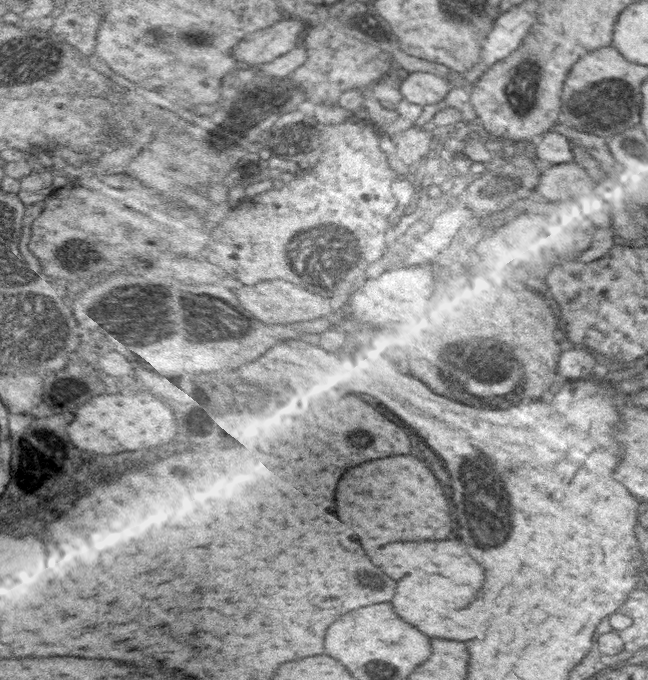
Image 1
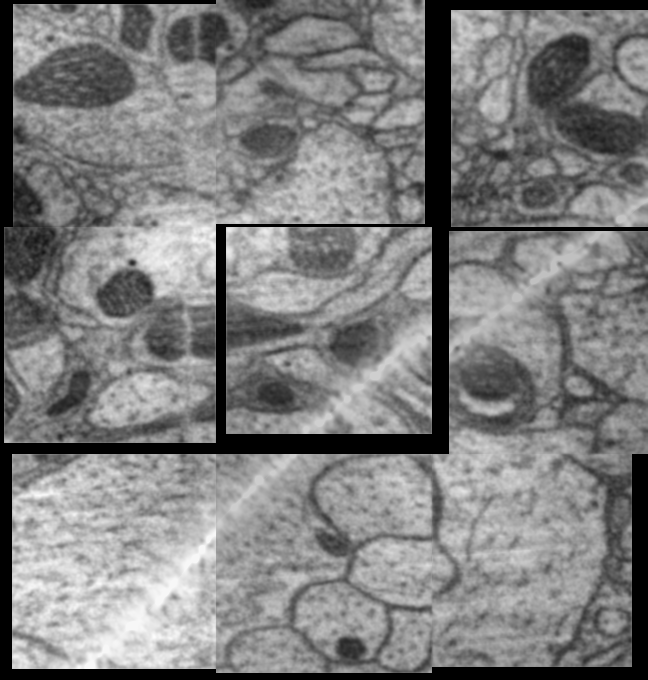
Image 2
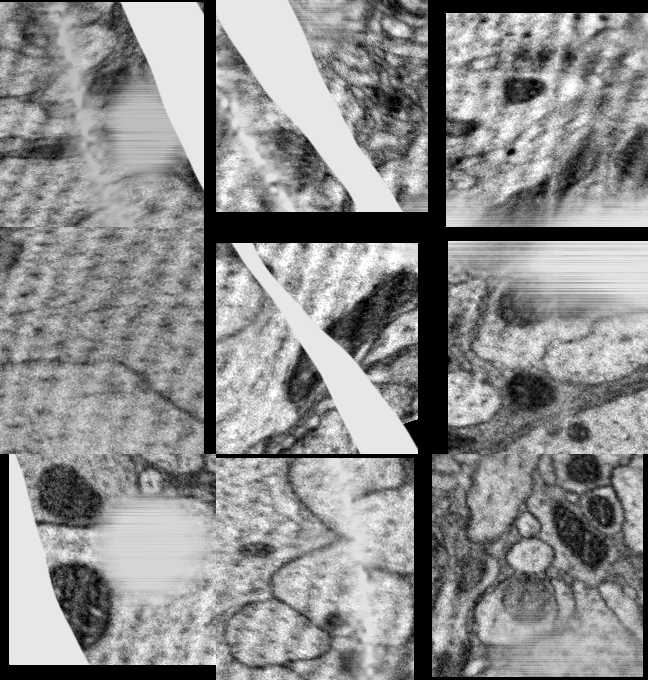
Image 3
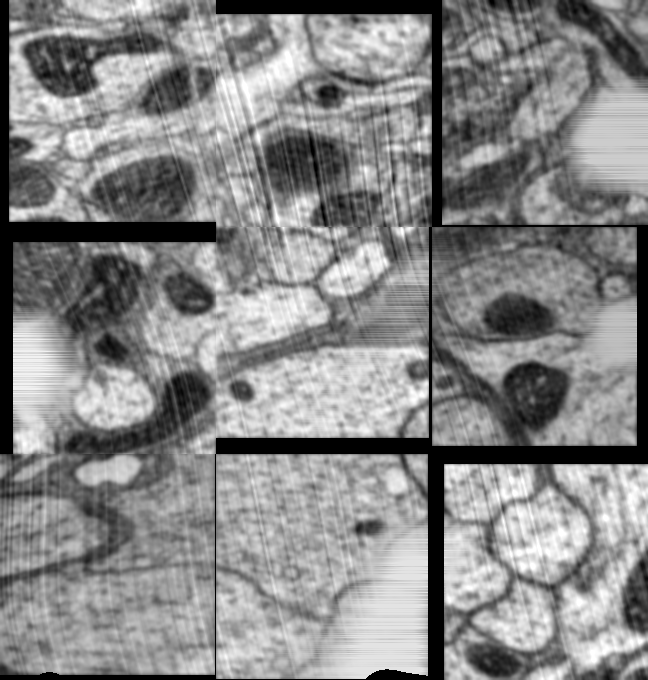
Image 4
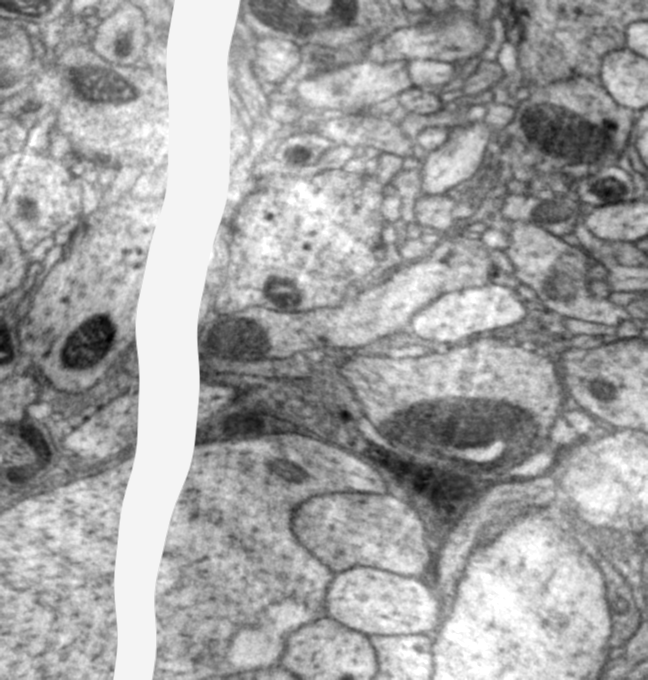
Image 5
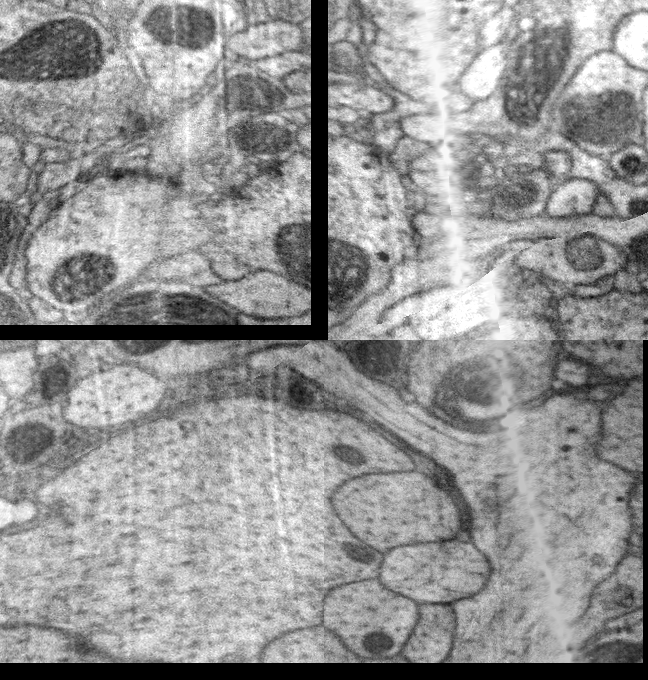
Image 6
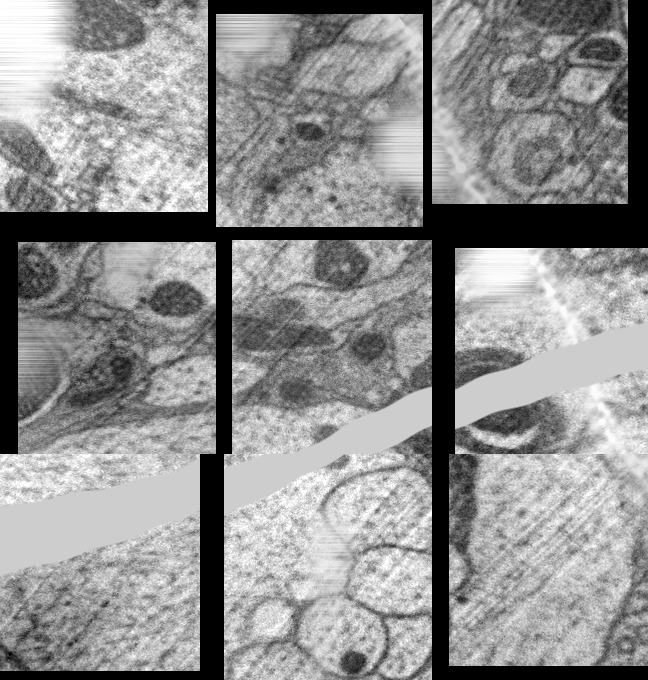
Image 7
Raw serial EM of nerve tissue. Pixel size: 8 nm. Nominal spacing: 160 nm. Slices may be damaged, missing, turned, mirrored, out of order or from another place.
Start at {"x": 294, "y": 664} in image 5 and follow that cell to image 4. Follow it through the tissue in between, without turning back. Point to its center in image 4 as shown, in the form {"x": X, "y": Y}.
{"x": 459, "y": 570}

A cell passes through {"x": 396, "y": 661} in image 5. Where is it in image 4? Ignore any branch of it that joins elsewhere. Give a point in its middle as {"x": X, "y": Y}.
{"x": 527, "y": 622}

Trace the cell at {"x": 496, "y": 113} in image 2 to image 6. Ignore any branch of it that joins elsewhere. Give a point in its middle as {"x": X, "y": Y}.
{"x": 483, "y": 80}

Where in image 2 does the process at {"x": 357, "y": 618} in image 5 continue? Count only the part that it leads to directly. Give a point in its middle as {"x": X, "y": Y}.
{"x": 419, "y": 574}

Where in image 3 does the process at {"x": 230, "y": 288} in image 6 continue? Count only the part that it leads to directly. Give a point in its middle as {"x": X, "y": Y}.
{"x": 2, "y": 74}

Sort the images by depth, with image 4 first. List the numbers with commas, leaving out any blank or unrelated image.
4, 3, 1, 6, 2, 7, 5

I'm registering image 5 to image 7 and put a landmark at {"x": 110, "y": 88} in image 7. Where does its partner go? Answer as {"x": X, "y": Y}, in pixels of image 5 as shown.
{"x": 92, "y": 144}

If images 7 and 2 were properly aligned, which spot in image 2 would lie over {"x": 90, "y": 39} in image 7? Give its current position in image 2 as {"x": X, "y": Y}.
{"x": 106, "y": 97}

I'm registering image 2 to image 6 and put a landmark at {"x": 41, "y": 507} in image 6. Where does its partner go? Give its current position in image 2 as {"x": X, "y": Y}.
{"x": 33, "y": 519}

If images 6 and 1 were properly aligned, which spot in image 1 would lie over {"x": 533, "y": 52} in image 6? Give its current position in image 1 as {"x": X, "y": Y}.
{"x": 523, "y": 36}

